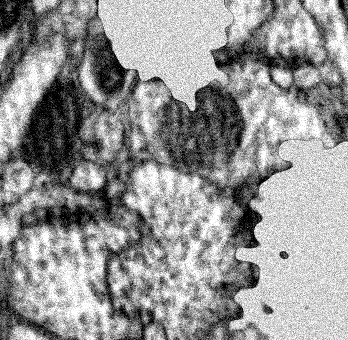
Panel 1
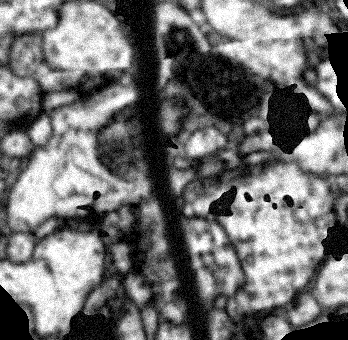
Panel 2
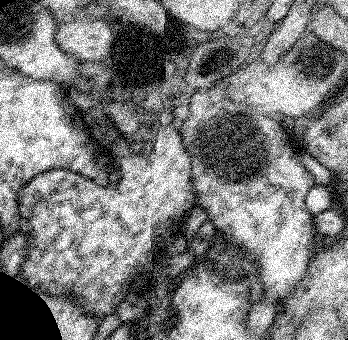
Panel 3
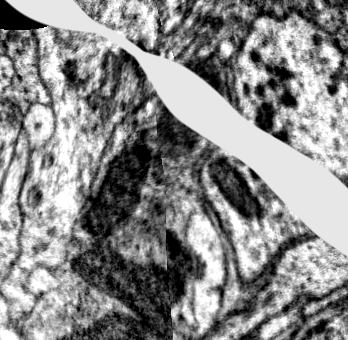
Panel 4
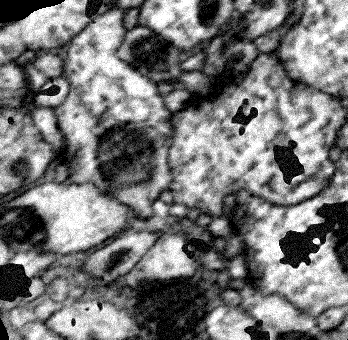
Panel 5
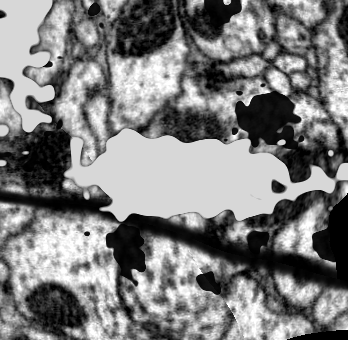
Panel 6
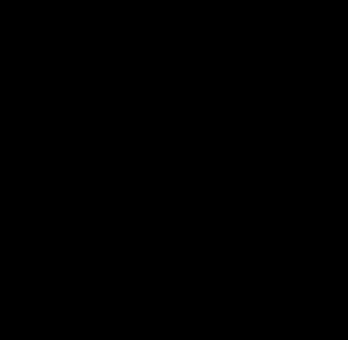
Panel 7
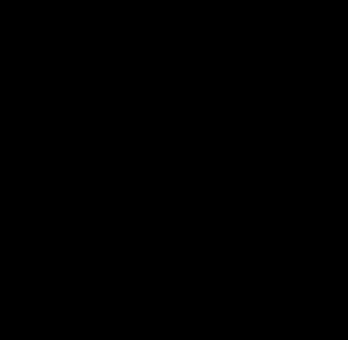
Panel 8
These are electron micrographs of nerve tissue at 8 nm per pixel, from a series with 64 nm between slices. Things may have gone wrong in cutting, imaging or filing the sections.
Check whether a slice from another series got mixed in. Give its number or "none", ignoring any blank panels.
4

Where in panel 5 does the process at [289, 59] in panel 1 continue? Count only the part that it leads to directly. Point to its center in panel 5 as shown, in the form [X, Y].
[5, 86]

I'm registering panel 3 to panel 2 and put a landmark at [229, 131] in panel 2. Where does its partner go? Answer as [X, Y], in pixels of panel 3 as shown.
[116, 95]

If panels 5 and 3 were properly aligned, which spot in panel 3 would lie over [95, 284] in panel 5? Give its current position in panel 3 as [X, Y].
[219, 44]

